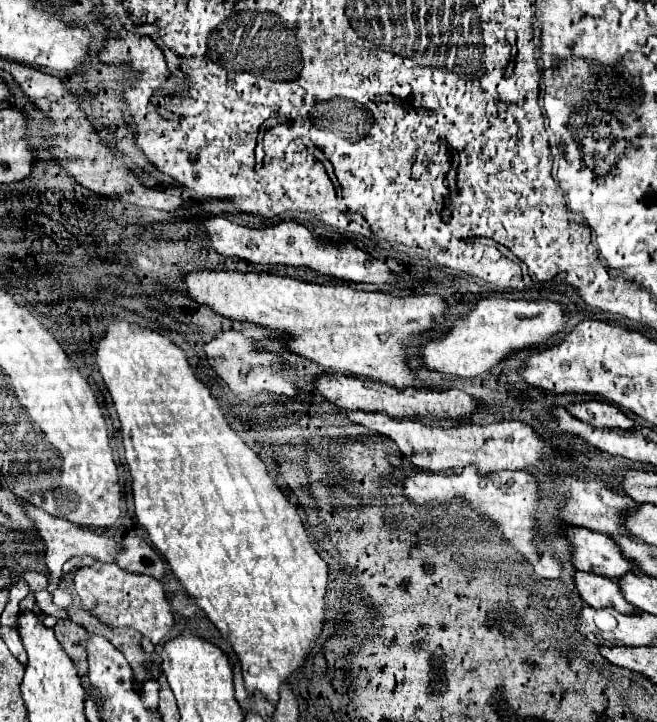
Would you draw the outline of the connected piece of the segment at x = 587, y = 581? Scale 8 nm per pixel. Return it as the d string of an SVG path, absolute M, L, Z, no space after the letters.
M577 572L575 584L581 594L581 598L591 608L613 608L621 614L633 614L633 604L629 604L621 592L619 582L609 580L605 576L589 574L589 572Z

